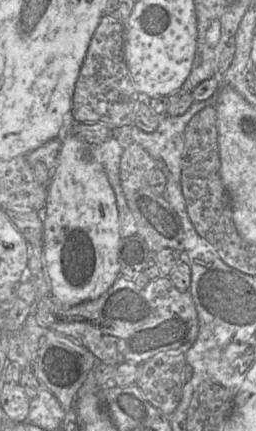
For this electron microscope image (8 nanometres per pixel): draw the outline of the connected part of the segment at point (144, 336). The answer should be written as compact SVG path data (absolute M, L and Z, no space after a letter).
M119 276L113 285L99 298L95 300L89 300L82 302L77 305L67 305L63 304L57 298L52 295L45 296L37 301L36 304L32 306L32 314L35 315L38 323L48 329L51 329L59 334L65 335L77 343L84 346L91 353L95 355L101 363L120 365L122 363L134 363L137 365L151 359L152 357L163 354L163 353L186 353L186 351L194 344L199 333L199 322L198 315L195 304L193 302L192 296L189 291L181 292L179 291L166 276L160 276L155 280L150 280L149 283L144 288L138 288L134 281L127 279L123 276Z

